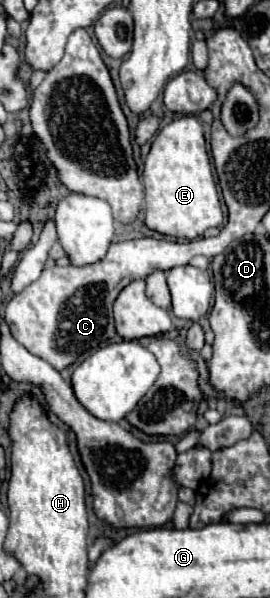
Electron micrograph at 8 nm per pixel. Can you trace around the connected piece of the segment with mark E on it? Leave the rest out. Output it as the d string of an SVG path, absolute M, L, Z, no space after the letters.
M196 115L176 118L159 131L145 159L143 185L147 201L145 225L153 231L169 237L195 239L209 227L219 227L223 223L223 209L205 147L205 135Z

